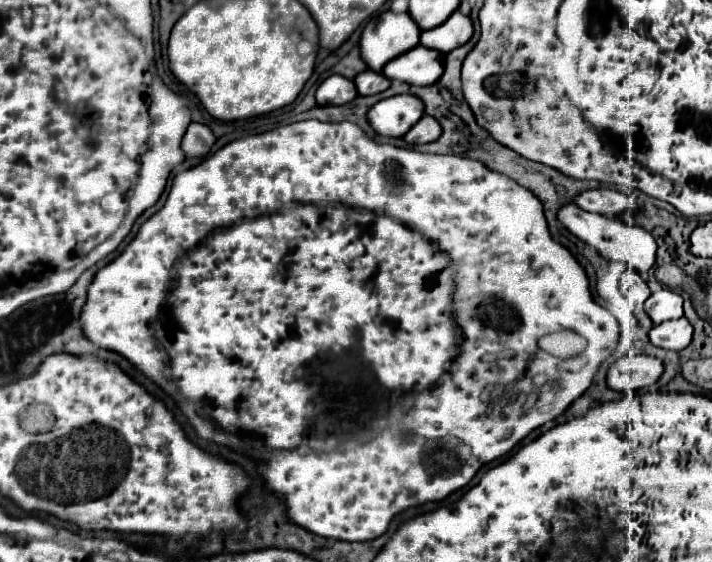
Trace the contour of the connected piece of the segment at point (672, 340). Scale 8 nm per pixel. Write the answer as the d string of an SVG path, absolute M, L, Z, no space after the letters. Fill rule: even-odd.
M687 318L663 322L649 330L649 342L653 346L659 346L663 350L675 350L675 352L689 346L691 336L693 336L693 328L687 322Z

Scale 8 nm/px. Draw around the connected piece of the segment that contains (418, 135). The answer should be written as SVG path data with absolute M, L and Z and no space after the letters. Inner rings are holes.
M423 116L405 136L403 140L407 144L427 144L427 142L435 142L441 136L441 126L435 118L431 116Z

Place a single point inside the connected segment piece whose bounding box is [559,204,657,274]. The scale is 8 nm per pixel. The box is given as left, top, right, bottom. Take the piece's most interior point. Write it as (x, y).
(616, 241)

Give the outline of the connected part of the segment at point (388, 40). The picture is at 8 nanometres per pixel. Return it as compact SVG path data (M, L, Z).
M389 10L373 16L361 34L361 60L369 70L381 72L391 58L415 48L419 44L419 34L419 26L407 12L393 14Z

